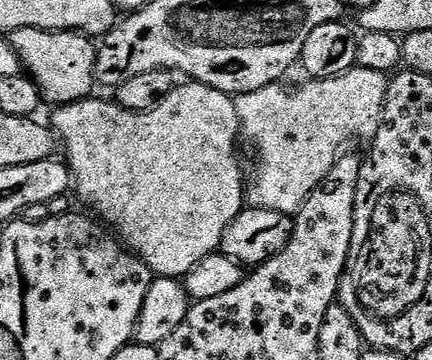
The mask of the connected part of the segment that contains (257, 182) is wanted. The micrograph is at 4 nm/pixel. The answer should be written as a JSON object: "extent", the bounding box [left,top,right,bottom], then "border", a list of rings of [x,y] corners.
{"extent":[236,65,390,215],"border":[[[360,65],[353,67],[350,71],[345,71],[342,75],[336,75],[330,79],[315,79],[305,81],[302,87],[281,87],[280,82],[267,85],[263,89],[255,89],[246,95],[236,96],[237,116],[241,122],[241,130],[244,138],[249,138],[251,142],[257,146],[257,176],[252,176],[251,186],[247,191],[247,199],[254,207],[262,207],[263,209],[275,209],[279,213],[287,213],[293,215],[300,211],[302,205],[309,200],[310,195],[320,187],[321,182],[327,177],[327,173],[337,164],[339,156],[342,154],[344,143],[349,143],[352,139],[366,139],[372,141],[377,138],[377,130],[381,128],[381,115],[385,111],[385,94],[389,88],[390,76],[383,72],[376,72],[375,69],[369,69]]]}

